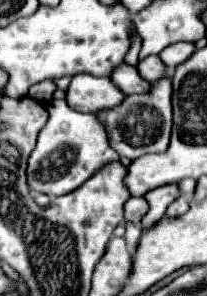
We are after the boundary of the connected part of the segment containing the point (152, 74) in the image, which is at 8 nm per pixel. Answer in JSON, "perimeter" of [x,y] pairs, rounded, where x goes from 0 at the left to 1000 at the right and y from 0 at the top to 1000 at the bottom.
{"perimeter":[[[715,189],[715,196],[676,203],[657,230],[667,230],[676,257],[686,257],[696,270],[715,270],[715,277],[754,277],[763,264],[802,257],[802,230],[792,230],[792,216],[773,209],[763,189]]]}

